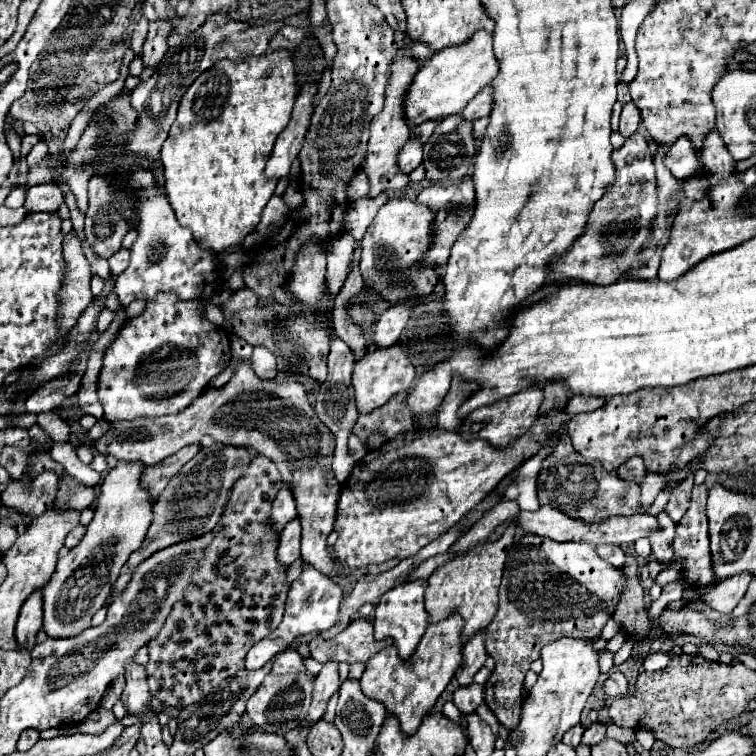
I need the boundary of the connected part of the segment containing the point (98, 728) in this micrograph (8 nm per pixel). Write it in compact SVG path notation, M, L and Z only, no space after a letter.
M99 707L94 714L90 714L80 726L78 732L82 734L102 734L110 724L114 724L116 718L112 714L112 710Z

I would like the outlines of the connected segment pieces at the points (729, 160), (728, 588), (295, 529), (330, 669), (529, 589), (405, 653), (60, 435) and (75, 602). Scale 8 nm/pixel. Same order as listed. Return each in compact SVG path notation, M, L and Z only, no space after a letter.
M712 128L710 134L704 136L704 150L702 150L702 164L712 174L710 184L716 184L718 180L726 178L734 172L734 158L724 148L722 138L718 136L718 130Z
M740 572L738 576L732 576L730 580L724 580L710 588L710 592L702 596L702 602L716 612L728 614L744 598L750 580L752 580L750 572Z
M298 518L288 522L286 528L280 532L278 538L278 550L276 550L278 562L282 566L290 566L300 558L300 524Z
M334 662L324 664L322 672L316 676L316 682L314 682L314 696L312 696L310 710L308 710L306 718L304 718L304 724L314 724L314 722L318 722L318 720L322 718L330 696L332 696L334 692L338 692L338 688L340 688L338 664L334 664Z
M530 534L520 536L512 544L506 558L502 584L500 584L498 612L486 628L486 650L496 660L496 668L490 674L488 682L484 684L484 702L504 728L512 730L520 720L524 676L530 670L530 664L536 658L540 658L540 648L562 636L598 638L600 630L606 624L606 620L600 620L600 616L610 618L614 614L622 586L624 586L622 572L612 564L606 564L606 560L602 560L596 554L592 544L554 542L542 536L530 536Z
M408 580L404 584L394 586L384 596L380 596L380 602L376 606L376 616L374 616L376 634L374 636L378 640L388 638L388 636L394 638L398 654L404 660L416 650L416 646L418 646L426 626L428 626L428 612L424 608L424 590L426 590L426 582L424 580Z
M46 412L38 416L38 424L54 442L68 442L70 436L70 424L64 420L58 412Z
M118 462L104 476L96 498L94 518L88 524L86 536L76 548L58 560L56 572L46 588L42 588L44 630L48 636L64 638L90 628L92 616L106 604L110 588L128 556L140 548L154 514L154 500L150 500L150 496L146 496L146 488L142 488L144 468L144 464Z

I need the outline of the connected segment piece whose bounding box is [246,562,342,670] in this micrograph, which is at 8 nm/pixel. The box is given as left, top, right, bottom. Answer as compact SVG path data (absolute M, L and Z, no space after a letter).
M302 564L302 574L298 580L292 582L288 598L286 598L286 612L284 612L284 620L280 622L280 626L270 632L270 636L266 636L264 640L256 642L248 656L246 656L246 668L254 670L254 668L262 668L268 660L272 660L278 652L284 652L286 648L290 648L290 644L306 634L320 634L330 630L338 618L340 618L340 602L342 602L342 588L326 574L318 572L314 566L310 564Z

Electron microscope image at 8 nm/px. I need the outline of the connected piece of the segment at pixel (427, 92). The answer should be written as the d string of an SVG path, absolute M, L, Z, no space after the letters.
M486 30L474 32L466 44L460 46L448 46L422 64L418 74L412 80L412 86L406 92L406 118L410 126L422 124L426 120L438 120L446 118L450 114L458 114L484 86L490 84L498 76L498 60L492 52L492 34Z

